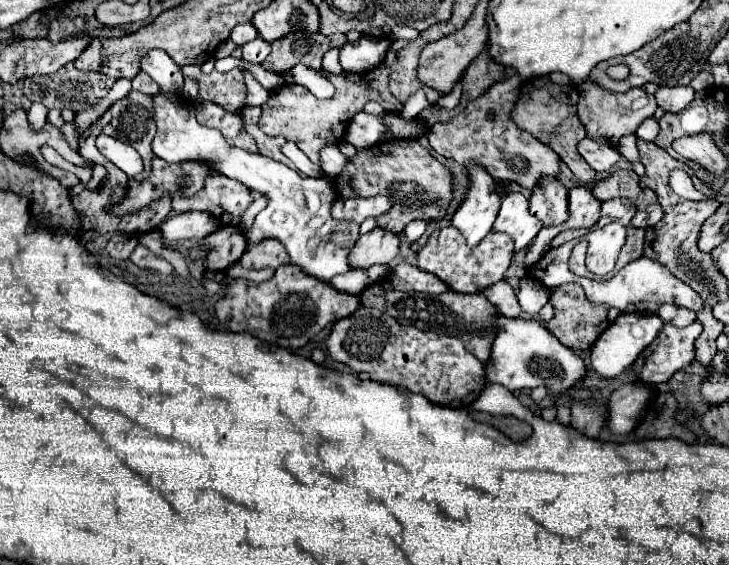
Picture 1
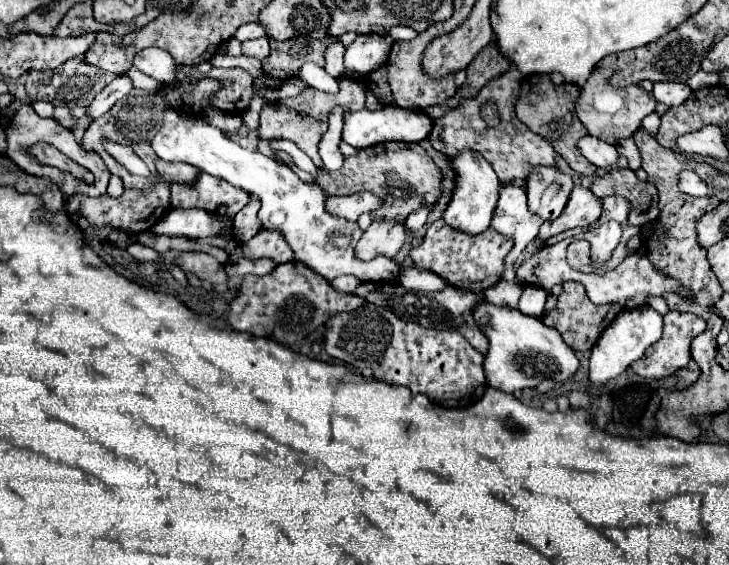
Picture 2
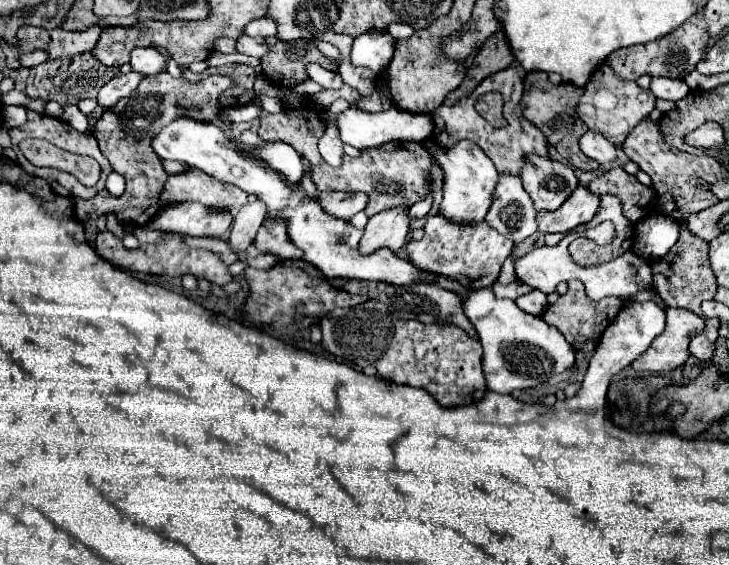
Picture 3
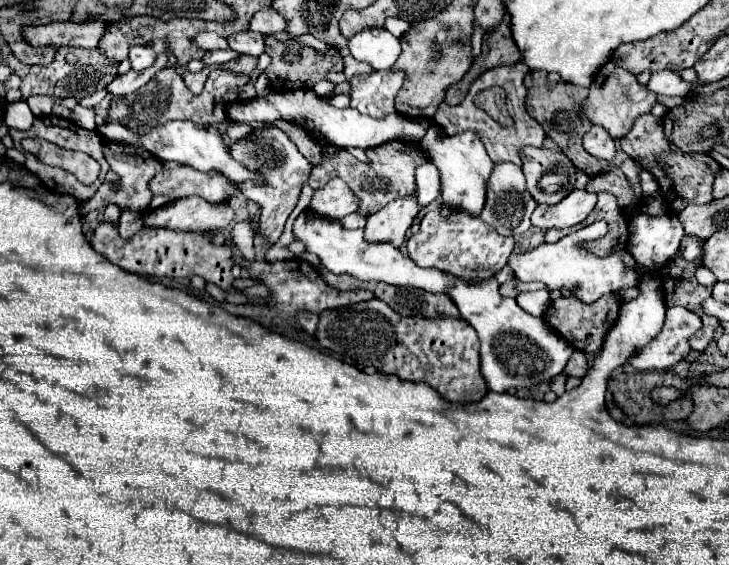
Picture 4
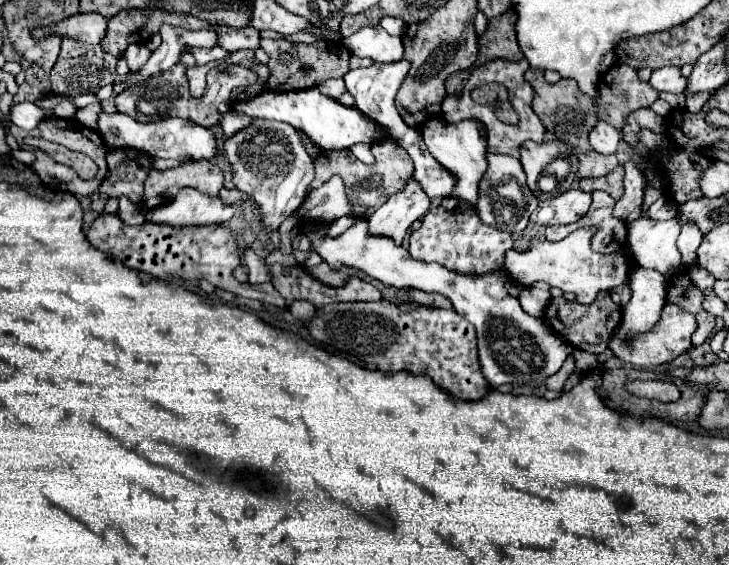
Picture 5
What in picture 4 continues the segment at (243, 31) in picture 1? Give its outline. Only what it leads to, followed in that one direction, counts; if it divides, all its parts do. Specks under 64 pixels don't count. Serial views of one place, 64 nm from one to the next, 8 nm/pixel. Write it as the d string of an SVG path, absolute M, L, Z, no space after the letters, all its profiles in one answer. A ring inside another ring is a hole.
M266 8L264 12L258 12L252 18L250 30L252 32L260 32L264 36L270 36L270 34L276 34L276 32L284 30L284 24L286 24L286 20L274 8Z

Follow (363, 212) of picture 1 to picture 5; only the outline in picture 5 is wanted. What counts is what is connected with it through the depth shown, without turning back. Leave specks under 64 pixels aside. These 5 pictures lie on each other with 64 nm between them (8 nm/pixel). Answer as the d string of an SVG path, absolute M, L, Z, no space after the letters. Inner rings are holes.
M332 176L326 184L312 190L300 208L302 220L316 220L320 224L330 224L342 216L350 216L352 204L346 196L344 182L340 176Z

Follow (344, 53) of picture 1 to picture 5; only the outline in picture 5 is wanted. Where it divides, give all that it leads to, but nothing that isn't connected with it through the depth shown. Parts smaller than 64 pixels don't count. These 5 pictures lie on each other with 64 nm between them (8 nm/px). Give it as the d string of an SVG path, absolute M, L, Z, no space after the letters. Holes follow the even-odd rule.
M362 28L356 34L344 38L344 46L358 58L370 58L374 62L398 62L404 54L398 36L390 36L384 28Z

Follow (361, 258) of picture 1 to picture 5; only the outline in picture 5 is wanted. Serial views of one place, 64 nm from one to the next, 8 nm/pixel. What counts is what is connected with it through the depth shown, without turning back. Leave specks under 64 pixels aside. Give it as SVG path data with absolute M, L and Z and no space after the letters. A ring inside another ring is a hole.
M408 180L404 192L390 196L388 202L372 214L368 220L368 232L372 236L392 238L400 246L412 222L424 216L428 210L430 200L424 196L424 190L416 184L416 180Z

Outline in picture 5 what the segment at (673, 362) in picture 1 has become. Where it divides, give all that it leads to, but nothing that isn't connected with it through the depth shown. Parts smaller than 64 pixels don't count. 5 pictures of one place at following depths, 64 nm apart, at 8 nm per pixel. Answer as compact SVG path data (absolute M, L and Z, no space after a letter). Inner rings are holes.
M666 304L664 306L664 312L662 312L662 318L660 322L656 324L656 328L648 334L640 334L636 338L630 338L630 340L612 340L610 342L610 350L622 360L622 362L628 362L628 364L634 364L634 366L640 366L640 368L650 368L650 366L660 366L660 364L668 364L672 360L676 360L680 354L684 354L692 342L690 342L690 336L692 332L698 328L696 324L696 318L690 314L690 312L684 312L680 306L676 304Z

